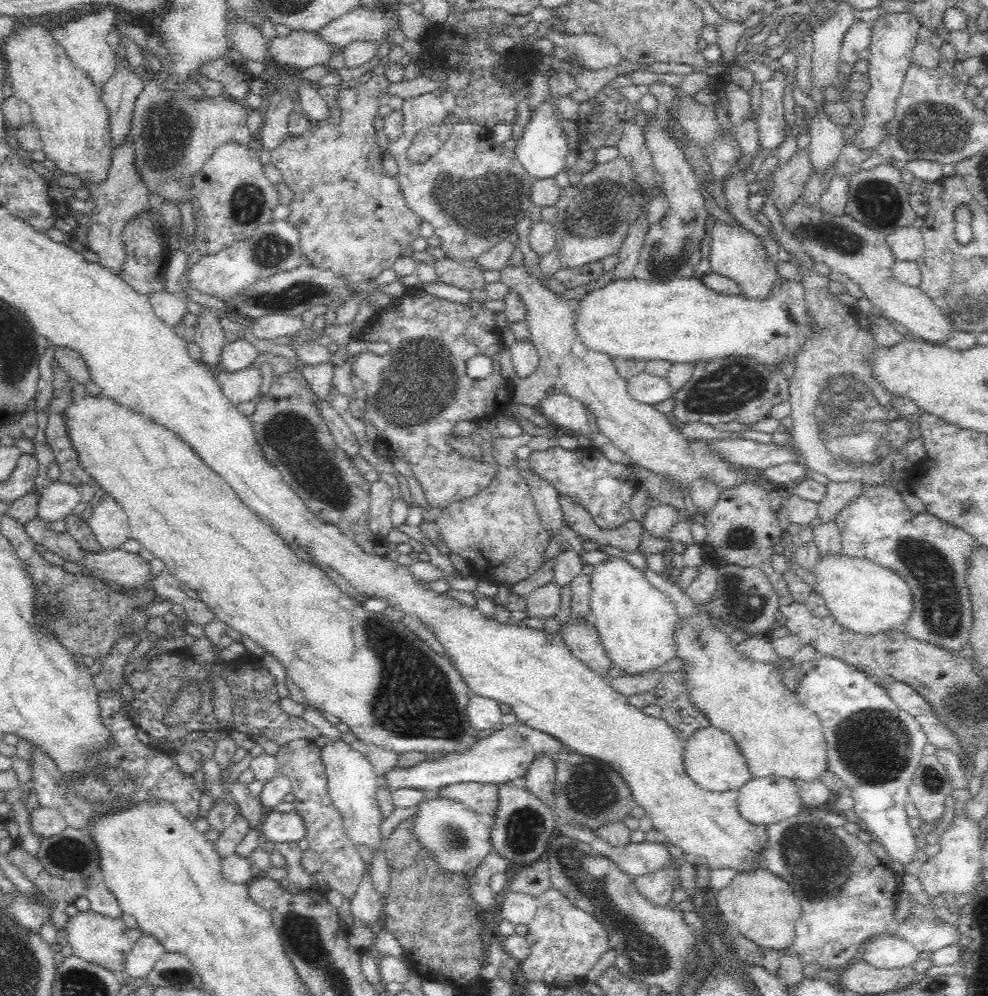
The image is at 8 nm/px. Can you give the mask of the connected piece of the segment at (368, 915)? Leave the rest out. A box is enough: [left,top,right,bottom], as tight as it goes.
[350,874,384,921]

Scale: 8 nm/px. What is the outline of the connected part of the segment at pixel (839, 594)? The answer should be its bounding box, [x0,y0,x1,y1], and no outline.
[813,554,915,636]

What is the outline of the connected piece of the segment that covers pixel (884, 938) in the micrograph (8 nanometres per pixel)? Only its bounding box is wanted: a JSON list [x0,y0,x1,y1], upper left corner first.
[859,931,920,969]

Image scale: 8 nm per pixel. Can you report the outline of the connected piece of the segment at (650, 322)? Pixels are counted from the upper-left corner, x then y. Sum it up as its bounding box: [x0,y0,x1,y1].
[576,276,823,372]

